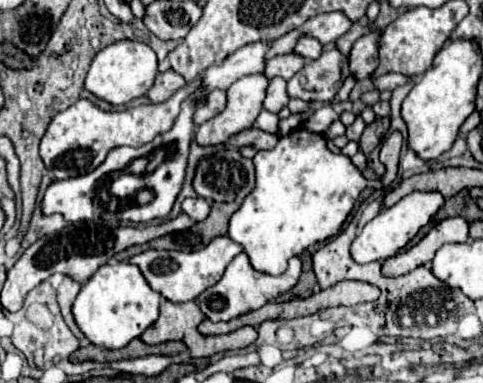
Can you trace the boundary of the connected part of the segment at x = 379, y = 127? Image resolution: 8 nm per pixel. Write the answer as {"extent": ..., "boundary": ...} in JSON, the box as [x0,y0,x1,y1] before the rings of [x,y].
{"extent":[359,118,389,154],"boundary":[[[377,118],[373,124],[369,124],[359,140],[361,152],[369,154],[381,142],[381,138],[387,134],[387,130],[389,130],[389,118]]]}

